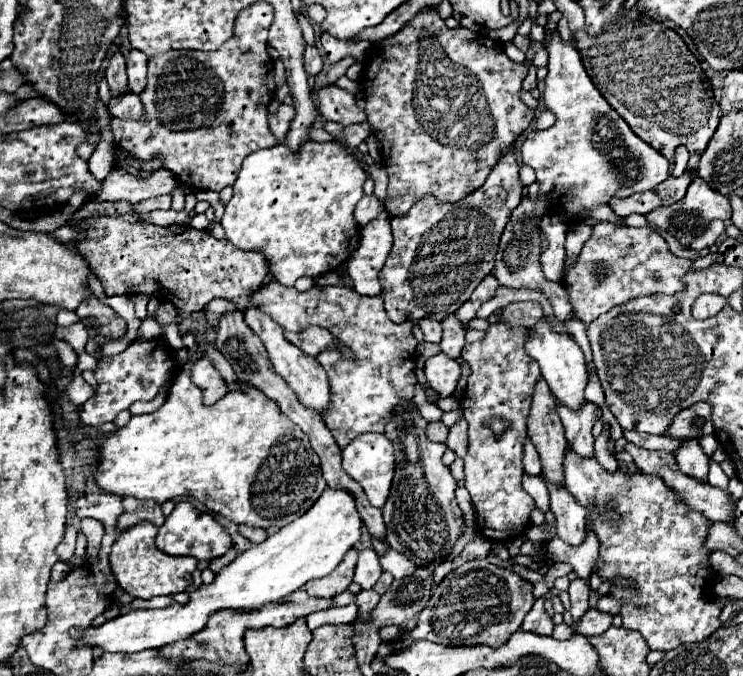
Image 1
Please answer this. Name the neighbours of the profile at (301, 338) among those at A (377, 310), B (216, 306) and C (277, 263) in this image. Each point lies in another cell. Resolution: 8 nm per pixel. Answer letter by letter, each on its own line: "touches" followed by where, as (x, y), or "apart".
A: touches (315, 325)
B: apart
C: apart

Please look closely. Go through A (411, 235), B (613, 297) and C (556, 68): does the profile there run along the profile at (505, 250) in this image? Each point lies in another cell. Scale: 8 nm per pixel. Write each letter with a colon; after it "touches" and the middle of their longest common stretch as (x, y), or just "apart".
A: touches (503, 231)
B: touches (568, 299)
C: touches (546, 200)

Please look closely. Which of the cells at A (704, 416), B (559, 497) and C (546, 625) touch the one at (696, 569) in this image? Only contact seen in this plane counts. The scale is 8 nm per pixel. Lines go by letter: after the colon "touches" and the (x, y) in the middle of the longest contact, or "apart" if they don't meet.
A: apart
B: touches (579, 504)
C: apart

